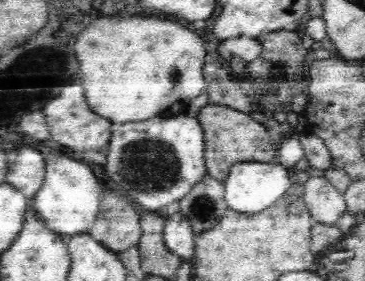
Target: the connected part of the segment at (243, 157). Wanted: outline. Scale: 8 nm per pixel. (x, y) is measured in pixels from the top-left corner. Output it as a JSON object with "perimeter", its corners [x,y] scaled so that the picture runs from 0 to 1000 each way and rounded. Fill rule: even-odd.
{"perimeter":[[[567,367],[537,413],[559,463],[559,566],[564,612],[614,655],[630,591],[660,573],[753,573],[762,541],[753,502],[737,488],[726,445],[699,431],[685,406],[603,367]]]}

